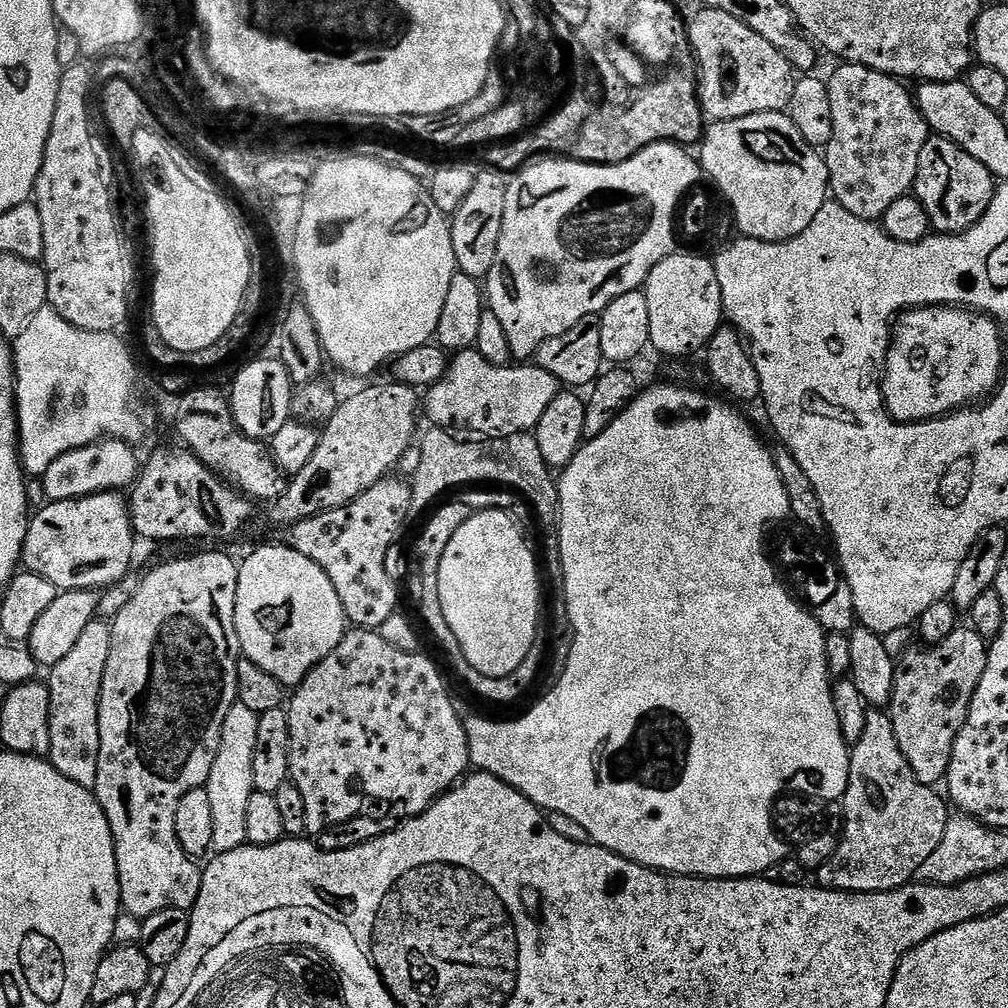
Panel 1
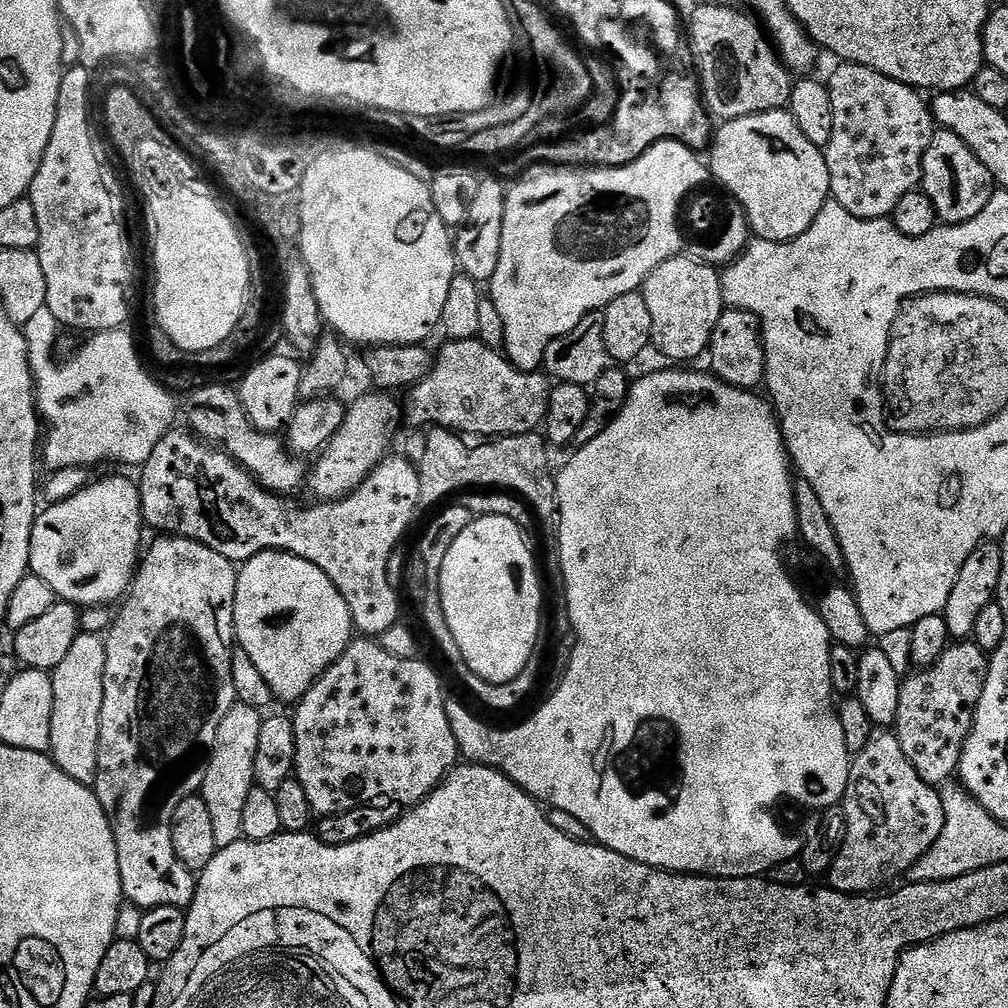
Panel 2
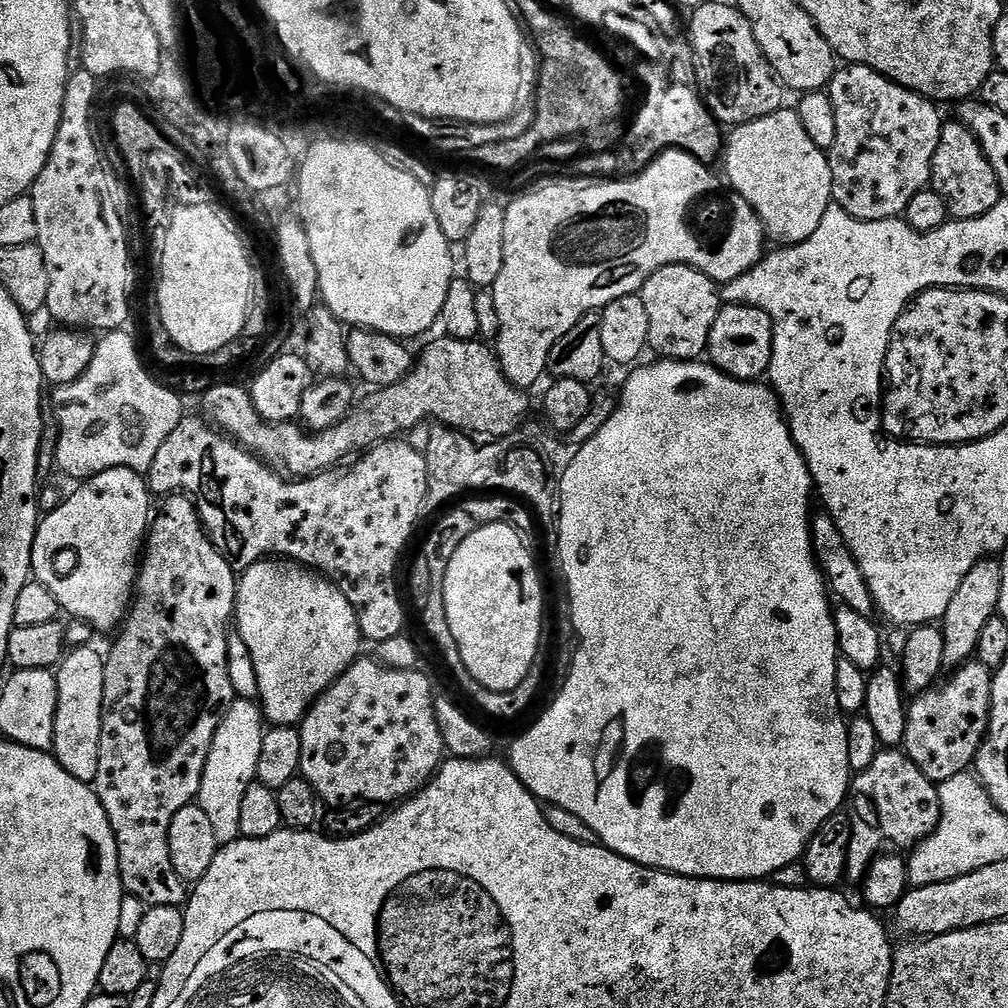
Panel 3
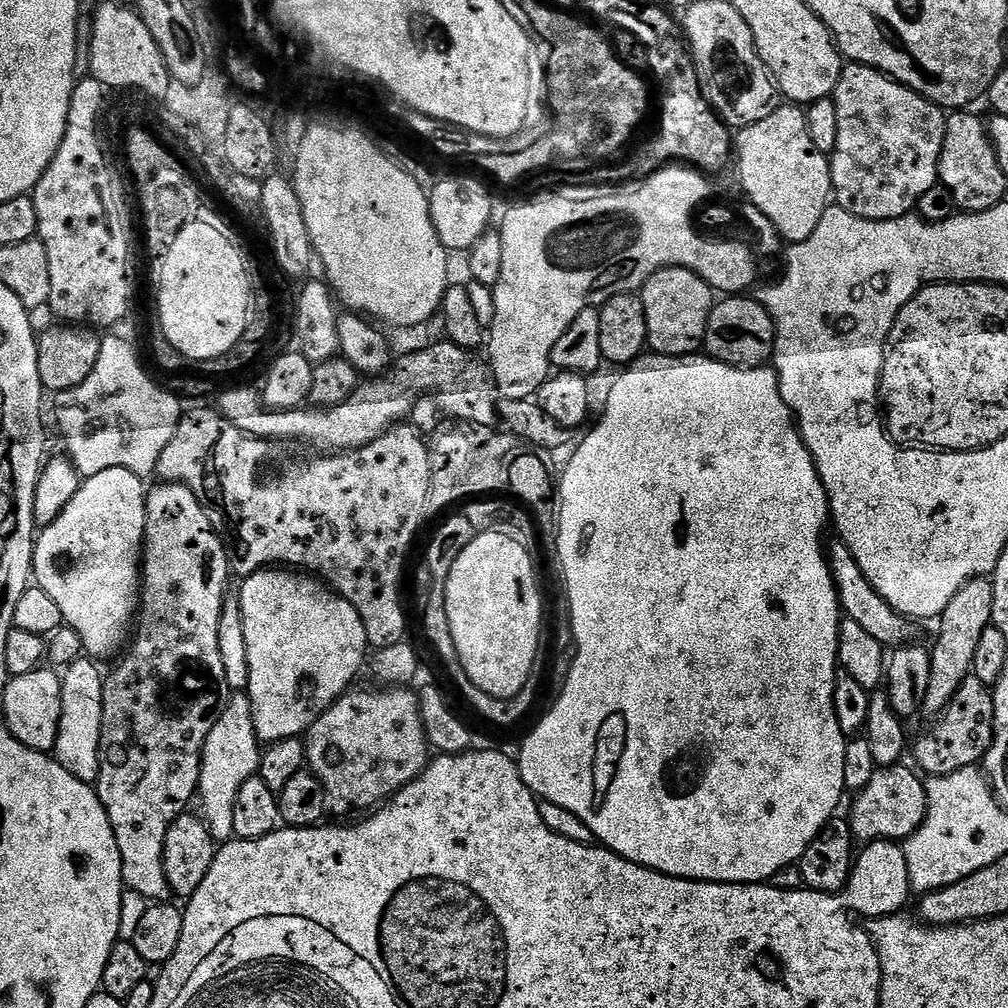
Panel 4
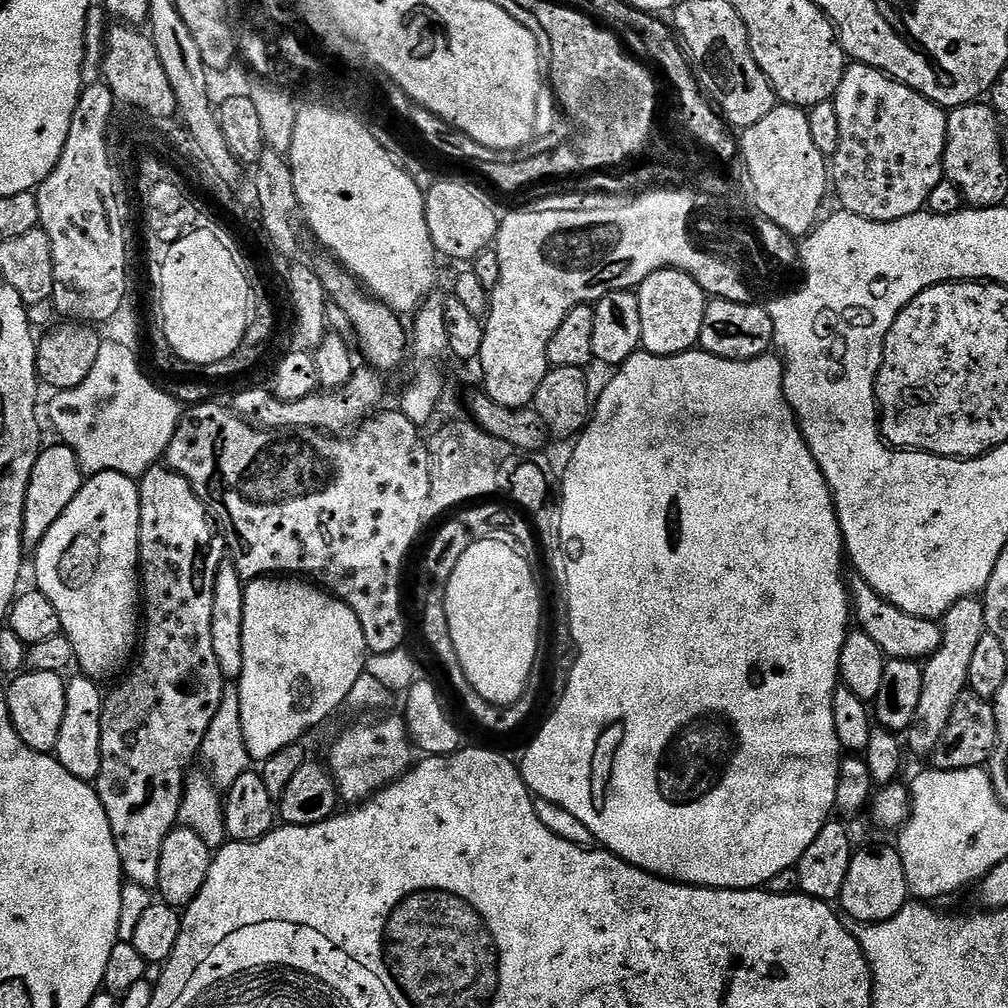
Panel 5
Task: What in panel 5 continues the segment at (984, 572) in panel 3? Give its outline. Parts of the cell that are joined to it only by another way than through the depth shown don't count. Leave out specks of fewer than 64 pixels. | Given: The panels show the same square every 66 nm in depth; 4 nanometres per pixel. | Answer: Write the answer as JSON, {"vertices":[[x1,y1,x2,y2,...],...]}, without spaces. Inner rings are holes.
{"vertices":[[967,596,942,617,942,642,940,649,923,661,922,695,918,702,918,710,914,713,914,722,910,722,906,733,907,751,916,756,931,757,942,742,942,734,946,734,946,726,950,726,950,714,954,714,954,706,958,706,958,698,969,691,970,661,974,658,974,649,986,634,986,610,983,599]]}

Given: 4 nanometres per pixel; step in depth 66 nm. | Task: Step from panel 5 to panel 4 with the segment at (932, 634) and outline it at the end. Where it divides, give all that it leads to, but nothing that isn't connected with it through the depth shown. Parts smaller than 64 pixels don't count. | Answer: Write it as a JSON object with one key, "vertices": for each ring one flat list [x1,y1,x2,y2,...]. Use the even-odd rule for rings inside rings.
{"vertices":[[832,538,827,541,826,555,830,574,834,578,836,593,840,599,840,611,847,619,858,622,862,630,875,638,878,643,884,645,885,649,901,648,903,644,913,643,917,639,916,628,917,621,903,616,901,612,895,612,882,597,870,586,868,579,862,574,862,566,854,562,854,554,850,554,850,546,838,538]]}

